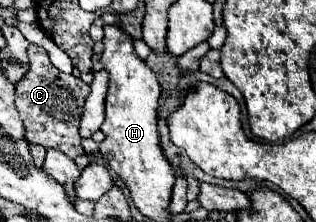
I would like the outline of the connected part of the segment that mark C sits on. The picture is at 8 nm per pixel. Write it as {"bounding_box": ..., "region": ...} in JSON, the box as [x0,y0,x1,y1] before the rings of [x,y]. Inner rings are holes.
{"bounding_box":[16,44,90,158],"region":[[[32,44],[28,48],[28,58],[30,58],[30,70],[24,74],[20,84],[16,84],[16,108],[20,112],[26,130],[24,138],[44,148],[56,148],[70,158],[84,154],[84,148],[80,146],[78,120],[90,86],[84,84],[80,78],[64,74],[56,66],[52,66],[48,54],[40,46]],[[62,108],[66,108],[68,112]]]}

